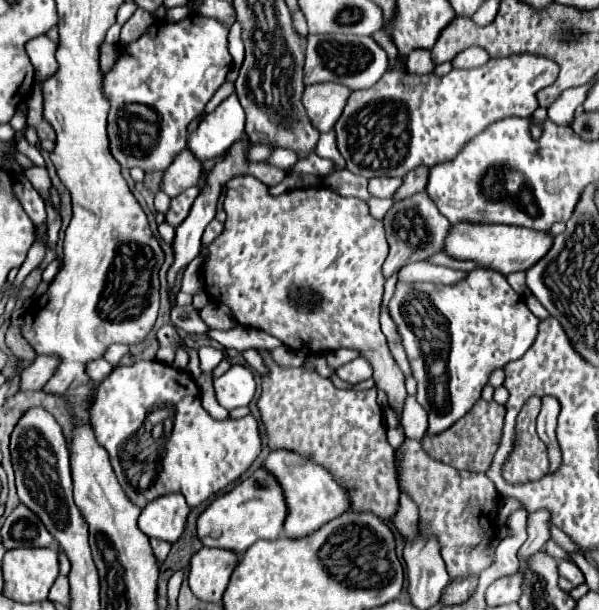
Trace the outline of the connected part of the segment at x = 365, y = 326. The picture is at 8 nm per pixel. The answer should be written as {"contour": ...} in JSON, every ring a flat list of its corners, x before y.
{"contour":[[237,176,233,180,227,182,227,194,225,194,225,204,223,204,225,212,227,212,227,222,225,222,225,230,221,236,217,236,211,244,209,244,209,256,203,264,203,272,205,272,205,288,209,292,209,296,213,300,219,300,221,304,227,304,235,316,235,320,243,326,253,326,257,330,263,330,275,338,279,338,285,346,289,346,291,350,305,350,309,354,317,354,317,352,331,352,331,350,339,350,339,348,351,348,357,350,365,360,369,360,371,368,373,368,373,380,377,382,377,388,381,388,387,396,389,396,389,404,401,412,403,408,403,400,407,396,405,390,405,376,399,370,399,366,395,364,387,340,379,328,379,306,383,300,383,284,385,284,385,276,381,272,381,266,387,258,387,240,385,240,385,230,383,224,379,220,375,220,369,214,369,204,361,198,345,198,339,196,333,190,327,190,327,186,313,186,313,188,297,188,291,190,287,194,281,194,277,198,273,198,269,194,269,188,259,182,253,176]]}

